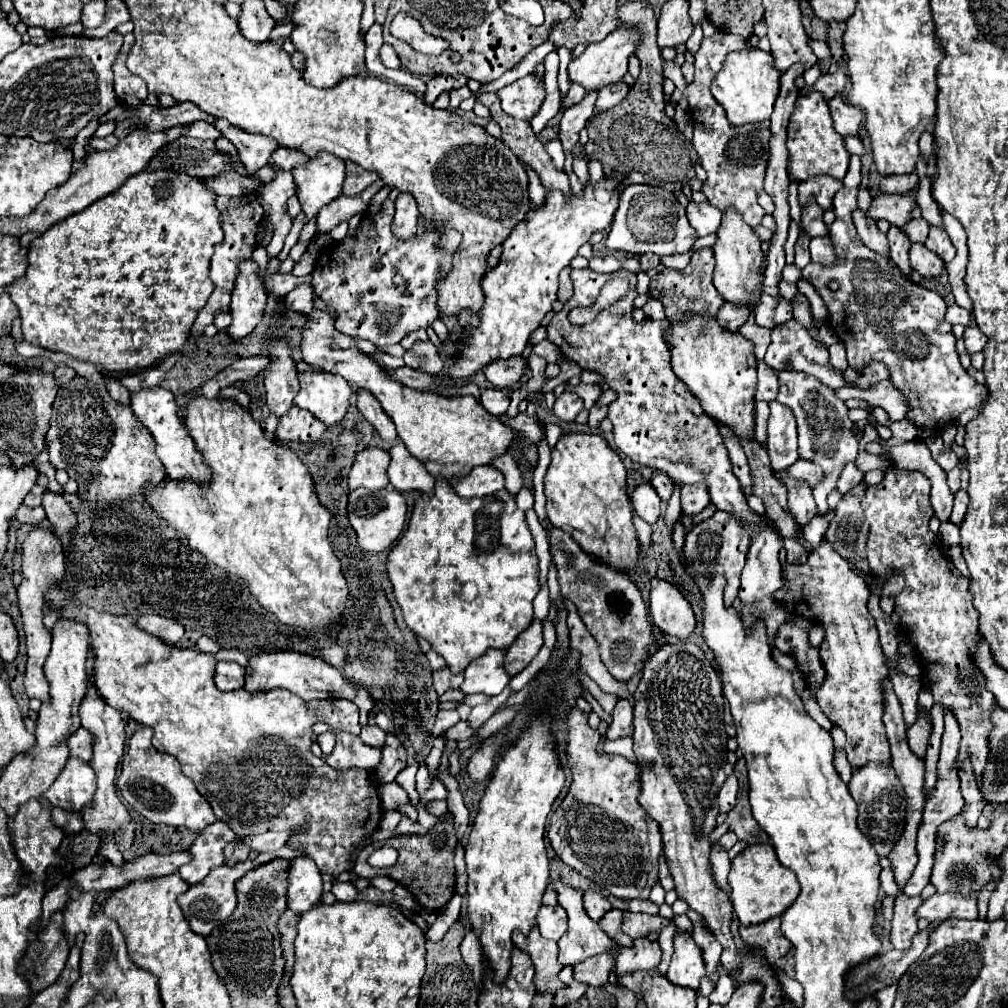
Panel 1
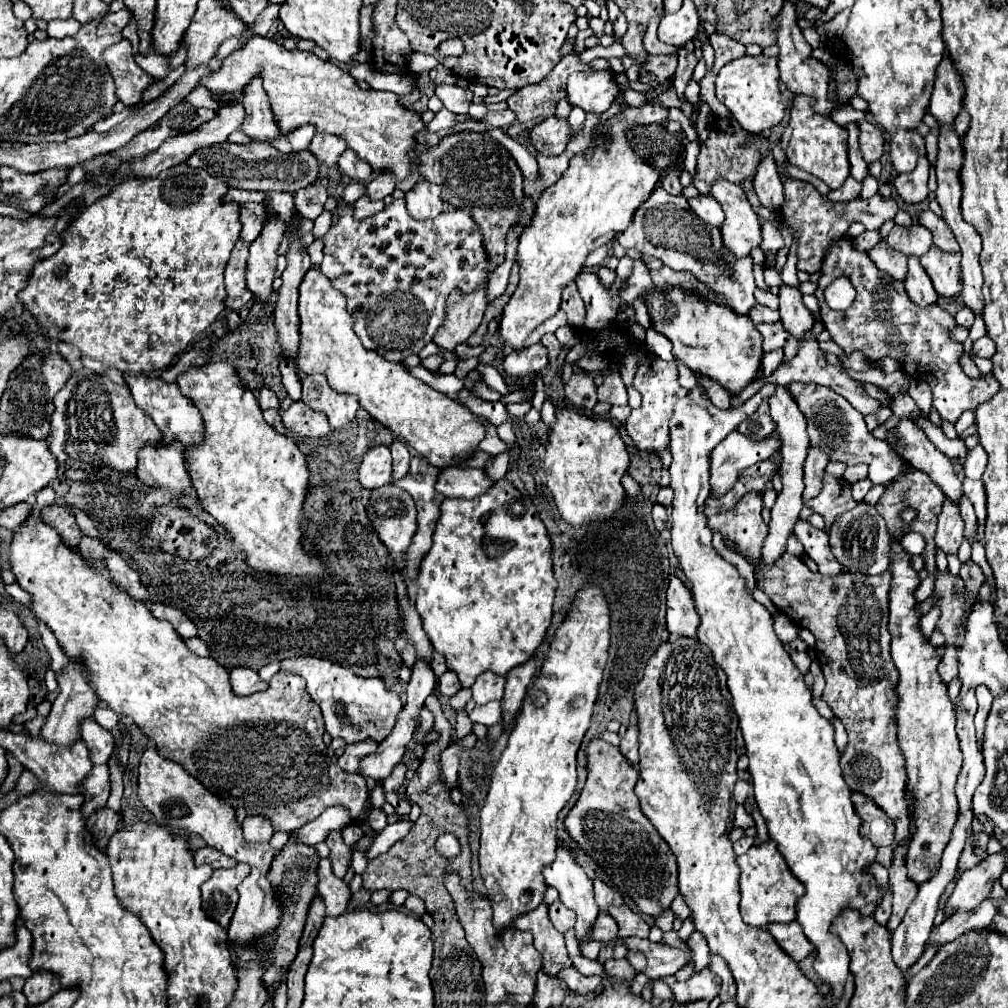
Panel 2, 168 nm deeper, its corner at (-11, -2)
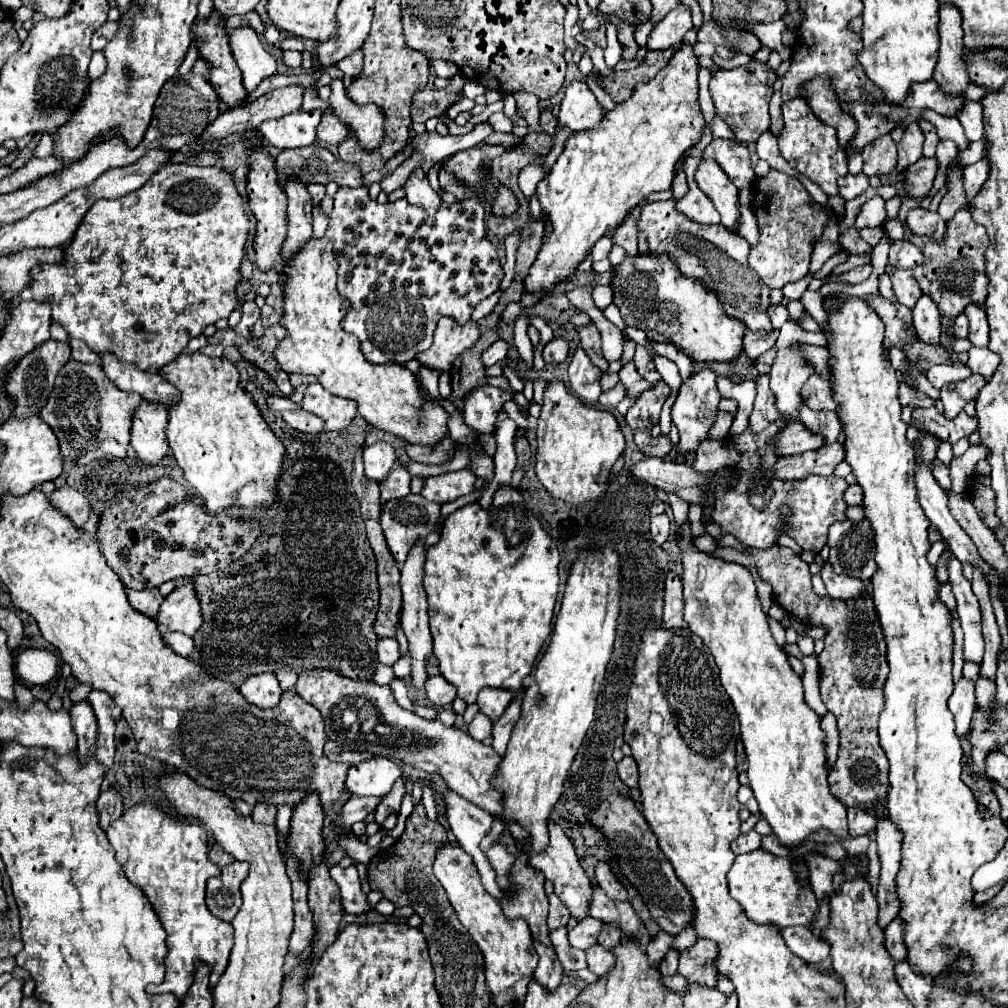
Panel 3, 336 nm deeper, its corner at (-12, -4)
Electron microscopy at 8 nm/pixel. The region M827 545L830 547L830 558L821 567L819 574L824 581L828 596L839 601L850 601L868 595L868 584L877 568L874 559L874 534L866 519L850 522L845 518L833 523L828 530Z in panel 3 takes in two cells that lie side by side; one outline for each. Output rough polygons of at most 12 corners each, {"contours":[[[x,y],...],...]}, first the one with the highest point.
{"contours":[[[845,518],[828,530],[836,574],[870,584],[877,571],[866,519]],[[830,562],[819,574],[827,594],[839,601],[859,599],[869,593],[868,583],[836,574]]]}

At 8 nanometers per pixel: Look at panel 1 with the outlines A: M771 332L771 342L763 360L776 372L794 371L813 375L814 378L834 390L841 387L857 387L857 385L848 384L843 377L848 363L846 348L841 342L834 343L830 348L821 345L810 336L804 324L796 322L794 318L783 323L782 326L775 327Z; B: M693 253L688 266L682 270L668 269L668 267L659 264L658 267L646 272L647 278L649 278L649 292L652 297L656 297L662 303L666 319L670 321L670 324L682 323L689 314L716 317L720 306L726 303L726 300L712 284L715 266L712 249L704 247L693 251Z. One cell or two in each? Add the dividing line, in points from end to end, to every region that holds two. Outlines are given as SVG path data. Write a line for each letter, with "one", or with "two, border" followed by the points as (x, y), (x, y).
A: two, border (828, 348), (829, 361), (842, 372)
B: one

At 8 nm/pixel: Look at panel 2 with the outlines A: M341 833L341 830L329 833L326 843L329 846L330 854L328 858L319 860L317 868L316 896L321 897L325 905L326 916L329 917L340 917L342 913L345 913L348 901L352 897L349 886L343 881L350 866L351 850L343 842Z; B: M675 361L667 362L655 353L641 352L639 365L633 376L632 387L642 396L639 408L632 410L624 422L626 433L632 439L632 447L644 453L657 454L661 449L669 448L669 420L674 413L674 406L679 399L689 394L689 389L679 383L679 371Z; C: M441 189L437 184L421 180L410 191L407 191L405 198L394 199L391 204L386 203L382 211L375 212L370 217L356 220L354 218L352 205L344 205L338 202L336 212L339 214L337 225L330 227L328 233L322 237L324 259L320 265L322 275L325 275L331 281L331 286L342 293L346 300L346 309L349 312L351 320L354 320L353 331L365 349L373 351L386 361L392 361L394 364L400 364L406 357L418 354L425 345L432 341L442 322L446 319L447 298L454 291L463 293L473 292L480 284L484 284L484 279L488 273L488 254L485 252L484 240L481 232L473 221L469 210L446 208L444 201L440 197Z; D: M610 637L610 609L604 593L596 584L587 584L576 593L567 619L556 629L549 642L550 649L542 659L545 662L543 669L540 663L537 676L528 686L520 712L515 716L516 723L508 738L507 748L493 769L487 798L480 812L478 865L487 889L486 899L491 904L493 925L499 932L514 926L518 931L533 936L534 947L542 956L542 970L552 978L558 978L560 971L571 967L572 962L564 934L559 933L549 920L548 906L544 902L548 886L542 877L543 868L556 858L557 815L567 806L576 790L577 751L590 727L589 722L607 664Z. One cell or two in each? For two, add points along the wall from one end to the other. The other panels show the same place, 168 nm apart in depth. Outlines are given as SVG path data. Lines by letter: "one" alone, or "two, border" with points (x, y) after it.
A: two, border (328, 858), (332, 872), (342, 879)
B: one
C: two, border (405, 198), (407, 211), (419, 220), (432, 218), (445, 207)
D: two, border (543, 902), (535, 908), (521, 913), (514, 920), (513, 925)

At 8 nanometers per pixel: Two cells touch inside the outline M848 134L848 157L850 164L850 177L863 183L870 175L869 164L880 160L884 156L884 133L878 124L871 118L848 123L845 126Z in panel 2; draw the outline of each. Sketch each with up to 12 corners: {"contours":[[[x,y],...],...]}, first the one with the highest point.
{"contours":[[[871,118],[858,121],[866,164],[884,156],[884,133]],[[856,123],[845,126],[848,134],[850,177],[863,183],[870,175],[862,157]]]}

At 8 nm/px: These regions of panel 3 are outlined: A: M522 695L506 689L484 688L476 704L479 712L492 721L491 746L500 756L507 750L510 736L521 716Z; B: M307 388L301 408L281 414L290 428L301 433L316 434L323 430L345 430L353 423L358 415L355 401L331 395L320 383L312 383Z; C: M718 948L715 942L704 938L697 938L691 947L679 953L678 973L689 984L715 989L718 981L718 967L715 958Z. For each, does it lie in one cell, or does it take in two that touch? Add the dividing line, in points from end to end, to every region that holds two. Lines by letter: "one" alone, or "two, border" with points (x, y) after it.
A: two, border (517, 694), (505, 709), (492, 723)
B: two, border (300, 408), (318, 416), (322, 420), (325, 429)
C: one

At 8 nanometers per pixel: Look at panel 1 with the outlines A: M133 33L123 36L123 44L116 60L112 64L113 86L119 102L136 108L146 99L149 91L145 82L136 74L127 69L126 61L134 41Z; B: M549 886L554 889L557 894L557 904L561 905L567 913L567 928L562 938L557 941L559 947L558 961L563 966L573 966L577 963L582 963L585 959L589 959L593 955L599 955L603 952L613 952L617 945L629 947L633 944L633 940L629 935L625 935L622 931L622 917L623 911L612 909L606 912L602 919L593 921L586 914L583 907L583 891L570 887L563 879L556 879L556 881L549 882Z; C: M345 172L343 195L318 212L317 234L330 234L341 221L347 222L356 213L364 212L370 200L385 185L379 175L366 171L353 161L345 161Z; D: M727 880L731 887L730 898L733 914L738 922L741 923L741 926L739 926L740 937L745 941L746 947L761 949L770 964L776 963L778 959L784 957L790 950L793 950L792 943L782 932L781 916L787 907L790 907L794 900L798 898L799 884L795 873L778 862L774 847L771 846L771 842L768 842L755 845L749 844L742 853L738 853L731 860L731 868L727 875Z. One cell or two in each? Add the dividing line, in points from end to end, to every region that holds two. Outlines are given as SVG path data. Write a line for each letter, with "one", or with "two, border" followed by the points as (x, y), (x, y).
A: one
B: two, border (599, 922), (599, 927), (617, 944)
C: two, border (379, 178), (355, 195), (343, 195)
D: two, border (780, 916), (774, 916), (756, 924), (741, 926)

